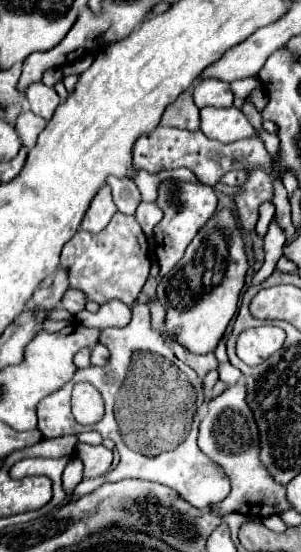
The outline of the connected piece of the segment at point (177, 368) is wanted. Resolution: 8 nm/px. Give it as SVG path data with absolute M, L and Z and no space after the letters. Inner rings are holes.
M135 303L131 307L131 321L125 327L109 327L103 329L99 335L99 343L109 349L109 361L103 367L87 367L73 375L73 379L63 385L59 391L45 397L37 407L39 417L39 431L43 437L63 437L81 431L99 431L103 437L115 441L115 449L119 449L121 461L119 465L103 475L103 477L83 477L83 481L75 487L75 497L79 499L91 493L95 487L107 481L121 481L121 479L145 479L163 483L175 489L185 501L195 505L197 509L209 509L211 503L221 501L227 497L231 485L227 475L219 471L219 467L197 449L197 427L199 427L199 405L203 405L203 381L199 375L179 361L165 339L151 329L151 317L145 303ZM139 353L147 353L147 373L131 375L133 357ZM159 361L171 361L171 373L159 373ZM141 377L147 377L147 399L133 399L133 391L137 395L137 387ZM79 381L89 381L105 399L105 415L101 421L93 425L79 425L71 413L71 389ZM149 403L163 403L163 405L149 405Z

